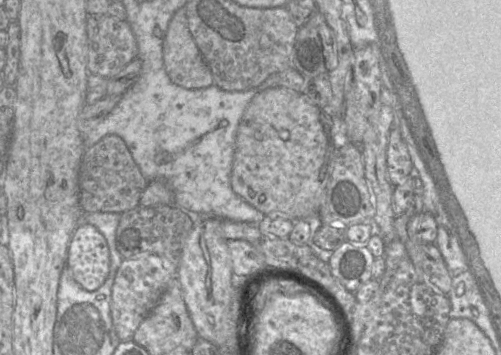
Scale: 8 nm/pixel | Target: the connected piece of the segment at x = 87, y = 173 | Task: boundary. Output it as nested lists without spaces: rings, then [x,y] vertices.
[[[107,135],[85,150],[79,173],[80,207],[82,213],[124,213],[139,206],[148,182],[132,158],[122,138]]]

